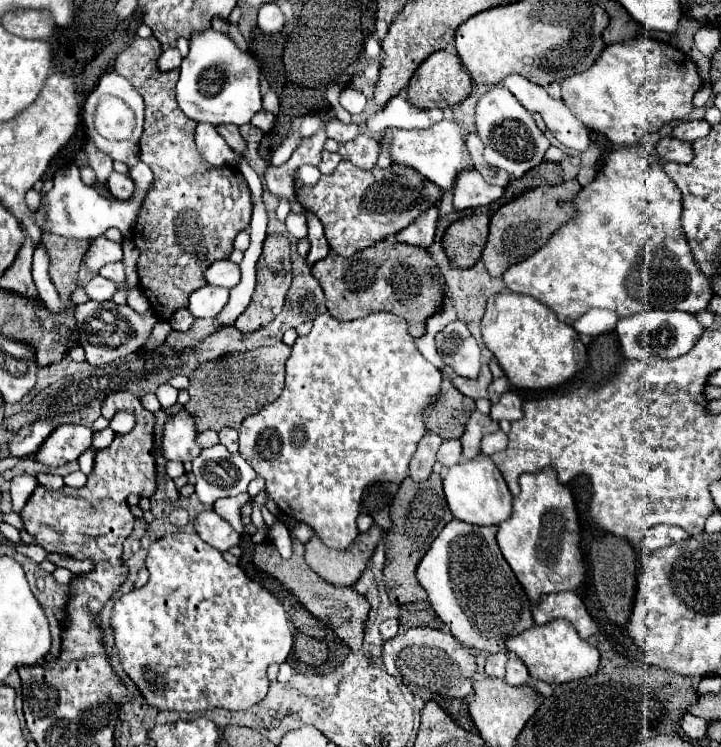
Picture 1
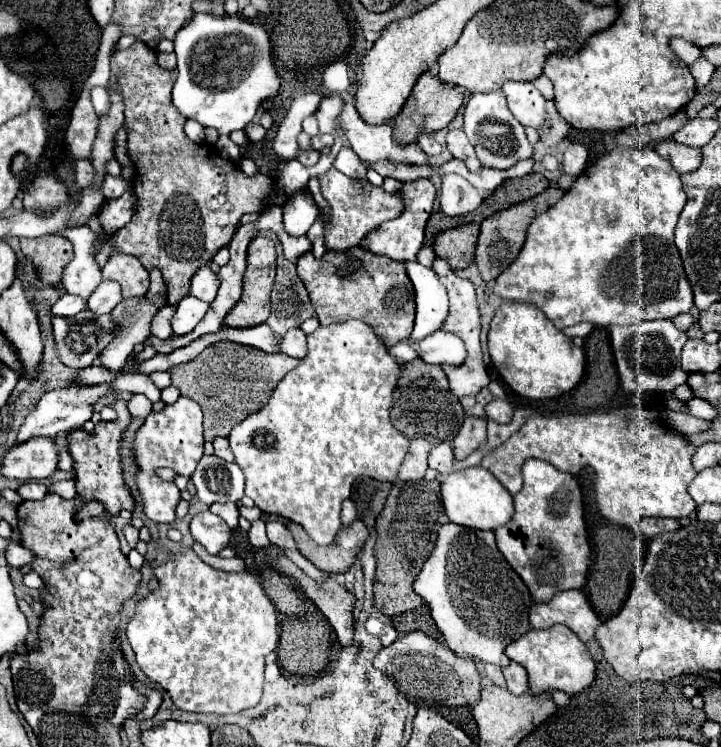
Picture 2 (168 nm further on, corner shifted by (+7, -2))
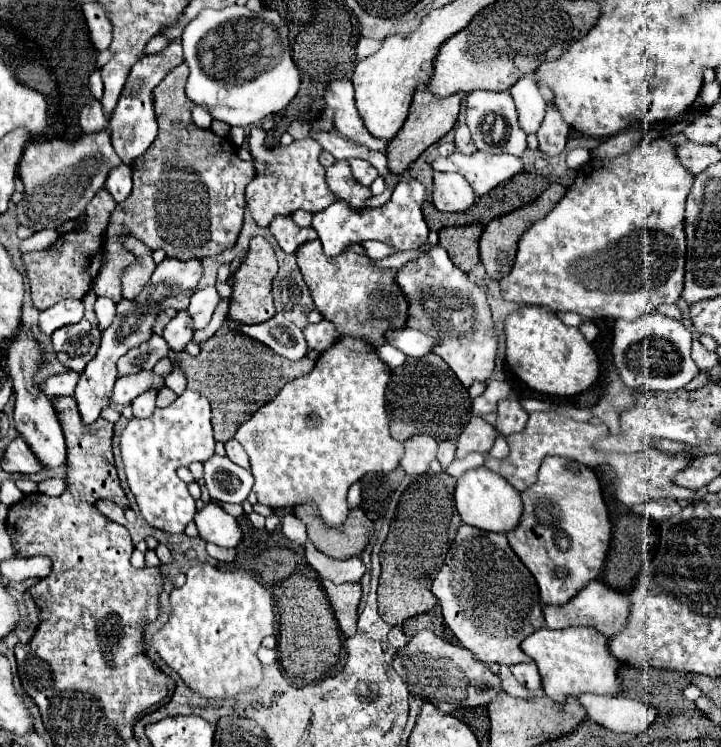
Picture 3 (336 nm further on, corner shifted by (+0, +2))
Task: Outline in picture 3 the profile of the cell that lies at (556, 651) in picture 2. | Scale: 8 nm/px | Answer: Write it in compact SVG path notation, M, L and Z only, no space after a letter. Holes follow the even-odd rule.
M543 627L525 637L521 649L537 663L545 695L557 703L563 703L567 695L575 697L581 693L615 695L619 691L617 667L621 663L615 657L611 657L607 641L609 641L607 637L603 637L591 627L567 627L561 631L551 631Z

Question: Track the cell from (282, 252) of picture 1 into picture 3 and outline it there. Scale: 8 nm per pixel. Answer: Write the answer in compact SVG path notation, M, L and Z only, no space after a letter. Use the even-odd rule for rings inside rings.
M253 237L249 245L249 253L237 273L233 275L233 295L231 295L231 305L229 305L229 319L243 323L243 325L253 325L253 323L263 323L271 319L275 313L271 313L273 297L271 297L271 281L277 273L277 255L273 245L265 237Z

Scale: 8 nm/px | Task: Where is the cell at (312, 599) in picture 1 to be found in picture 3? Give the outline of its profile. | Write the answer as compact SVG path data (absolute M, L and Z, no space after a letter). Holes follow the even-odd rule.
M323 581L323 587L343 635L353 637L357 631L357 607L361 599L361 585L359 583L335 585L331 581Z

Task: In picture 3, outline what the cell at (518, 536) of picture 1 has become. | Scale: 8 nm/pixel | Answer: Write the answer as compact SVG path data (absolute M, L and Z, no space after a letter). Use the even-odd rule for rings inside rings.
M545 457L535 485L521 493L523 515L517 529L507 533L509 545L539 585L541 601L563 605L601 573L611 523L595 473L571 459Z

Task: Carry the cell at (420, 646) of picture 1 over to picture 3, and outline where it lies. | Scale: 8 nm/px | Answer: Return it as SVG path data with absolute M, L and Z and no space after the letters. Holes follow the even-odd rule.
M419 631L403 649L399 649L393 667L407 683L411 695L433 703L445 713L451 713L457 707L487 705L501 689L501 679L485 663L479 663L471 651L443 641L431 631Z

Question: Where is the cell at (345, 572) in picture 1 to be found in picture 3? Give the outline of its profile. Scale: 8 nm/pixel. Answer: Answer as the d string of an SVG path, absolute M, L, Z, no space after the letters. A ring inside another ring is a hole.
M299 505L293 509L295 517L305 523L309 541L325 555L331 557L357 557L367 547L369 539L373 537L373 521L357 507L349 513L343 529L329 529L317 517L315 505Z

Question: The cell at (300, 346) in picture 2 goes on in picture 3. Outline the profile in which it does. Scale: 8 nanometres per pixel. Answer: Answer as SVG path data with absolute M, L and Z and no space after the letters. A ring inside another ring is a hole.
M323 319L321 323L317 323L317 325L307 325L307 327L303 329L303 333L305 333L307 347L309 347L311 351L317 351L317 353L325 351L331 343L335 343L335 341L339 339L339 333L335 331L333 323L329 323L329 321L325 321L325 319Z

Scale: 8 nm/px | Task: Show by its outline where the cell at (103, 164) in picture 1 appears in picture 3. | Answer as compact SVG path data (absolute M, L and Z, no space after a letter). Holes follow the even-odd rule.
M91 101L81 109L79 125L83 133L97 133L107 127L107 117L103 115L103 107L99 101Z

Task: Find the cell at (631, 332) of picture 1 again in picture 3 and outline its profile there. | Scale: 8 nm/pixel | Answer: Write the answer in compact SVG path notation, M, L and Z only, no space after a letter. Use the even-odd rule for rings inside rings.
M647 313L637 321L617 319L613 325L611 351L621 381L633 389L677 391L699 373L699 367L691 359L691 333L681 321L661 313Z

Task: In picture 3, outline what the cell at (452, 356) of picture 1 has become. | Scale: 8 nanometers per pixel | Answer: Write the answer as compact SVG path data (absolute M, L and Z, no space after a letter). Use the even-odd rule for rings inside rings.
M399 329L399 331L391 331L387 333L387 343L391 343L393 347L401 349L407 357L425 357L433 351L433 347L437 347L441 341L435 337L429 337L417 329Z

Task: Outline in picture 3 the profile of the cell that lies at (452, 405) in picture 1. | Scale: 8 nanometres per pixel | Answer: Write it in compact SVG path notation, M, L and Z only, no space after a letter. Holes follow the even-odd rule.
M429 353L421 359L407 359L399 369L393 369L387 385L387 413L391 435L397 441L407 441L419 433L431 435L437 441L457 439L471 419L471 397L449 365L439 355Z

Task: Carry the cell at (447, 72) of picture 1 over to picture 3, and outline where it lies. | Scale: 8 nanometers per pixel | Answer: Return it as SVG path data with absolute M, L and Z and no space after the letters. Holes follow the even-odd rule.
M417 91L409 109L409 117L405 121L405 125L401 127L401 131L397 133L395 139L391 139L389 147L387 147L387 159L389 159L389 169L393 173L403 173L405 169L409 169L409 165L435 141L439 141L443 135L447 135L453 125L457 123L457 115L459 115L459 105L461 105L461 97L459 95L451 95L451 97L435 97L429 91Z

